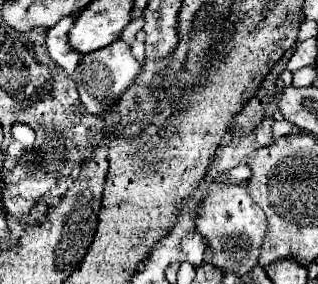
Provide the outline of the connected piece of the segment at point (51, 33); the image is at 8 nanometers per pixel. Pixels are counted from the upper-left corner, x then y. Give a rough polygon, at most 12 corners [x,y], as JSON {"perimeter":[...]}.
{"perimeter":[[63,17],[47,31],[51,59],[69,75],[79,53],[69,45],[69,29],[77,17]]}

